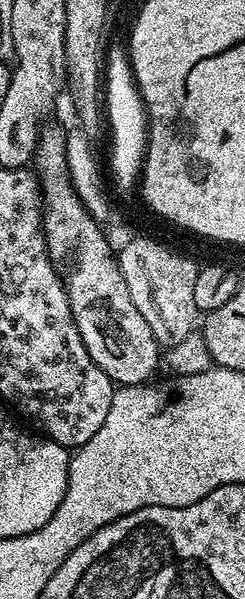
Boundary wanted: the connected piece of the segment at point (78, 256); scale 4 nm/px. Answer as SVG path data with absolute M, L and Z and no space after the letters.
M48 127L39 135L36 149L33 151L32 168L40 185L40 204L44 212L44 231L46 246L50 259L55 262L62 260L61 267L70 271L70 284L65 285L66 297L70 299L70 312L78 324L80 338L88 350L88 354L110 375L110 379L118 386L142 386L154 372L158 364L160 345L155 340L148 322L136 310L132 302L132 294L128 294L128 286L124 282L124 274L118 265L115 249L110 249L106 236L102 233L103 225L90 216L88 210L81 204L76 190L70 183L68 162L66 161L66 136L58 128Z

